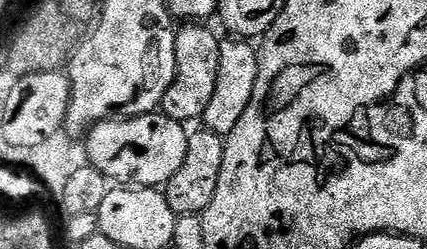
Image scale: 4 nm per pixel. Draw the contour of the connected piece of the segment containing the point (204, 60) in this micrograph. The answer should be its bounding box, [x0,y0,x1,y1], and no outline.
[162,24,220,124]

